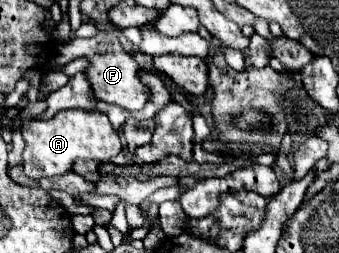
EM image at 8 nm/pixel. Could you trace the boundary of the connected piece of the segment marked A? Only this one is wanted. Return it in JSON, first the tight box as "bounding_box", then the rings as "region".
{"bounding_box":[21,110,123,180],"region":[[[63,110],[49,120],[33,120],[31,124],[23,124],[21,134],[27,144],[23,150],[23,170],[35,180],[37,172],[51,172],[51,176],[71,172],[77,158],[107,162],[123,148],[109,118],[97,110]]]}

